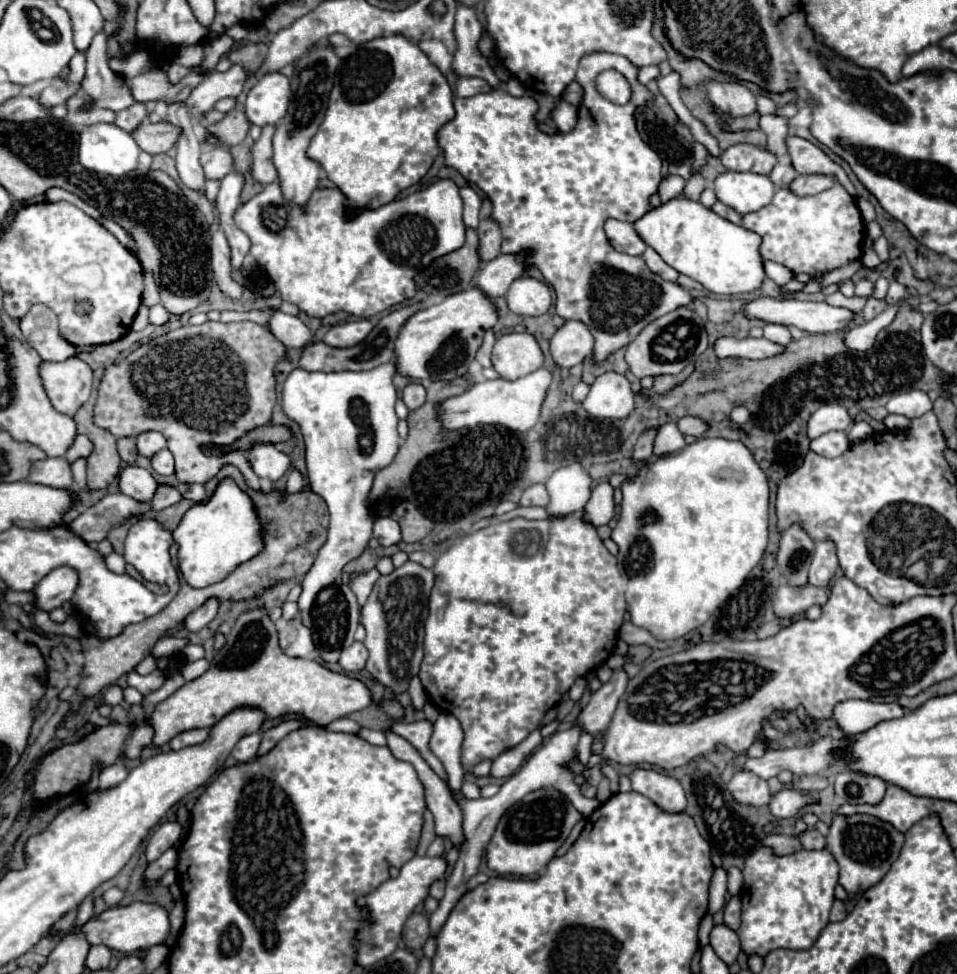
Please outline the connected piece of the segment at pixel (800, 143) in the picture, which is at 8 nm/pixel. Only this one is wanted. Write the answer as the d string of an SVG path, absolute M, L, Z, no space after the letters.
M798 136L788 138L788 154L790 154L792 166L796 168L798 174L834 174L838 178L838 182L842 186L846 186L846 190L850 190L852 196L856 194L852 182L848 180L846 172L842 170L842 166L836 164L824 150L820 150L810 140L804 140Z

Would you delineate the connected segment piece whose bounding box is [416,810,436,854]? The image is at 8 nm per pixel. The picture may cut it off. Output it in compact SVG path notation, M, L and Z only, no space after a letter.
M430 810L424 812L424 828L422 828L422 838L420 838L420 844L418 844L418 850L416 854L426 854L430 842L436 838L436 832L434 832L434 816Z

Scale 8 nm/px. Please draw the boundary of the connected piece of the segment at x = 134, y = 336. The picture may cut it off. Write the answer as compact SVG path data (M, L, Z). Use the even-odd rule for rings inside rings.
M130 330L124 338L116 340L116 342L110 342L110 344L100 344L100 346L94 346L90 352L82 352L78 354L80 360L84 360L92 372L94 372L94 380L98 382L100 376L102 376L102 370L108 366L108 364L114 364L118 358L120 358L120 352L128 350L134 342L138 342L142 338L142 332L134 332Z

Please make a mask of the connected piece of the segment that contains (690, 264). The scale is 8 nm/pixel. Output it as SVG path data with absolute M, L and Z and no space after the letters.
M684 196L674 198L644 214L634 226L638 234L642 234L642 240L652 246L666 264L698 280L714 294L748 294L766 280L764 258L760 254L762 238L744 226L724 220L700 202L692 202Z

